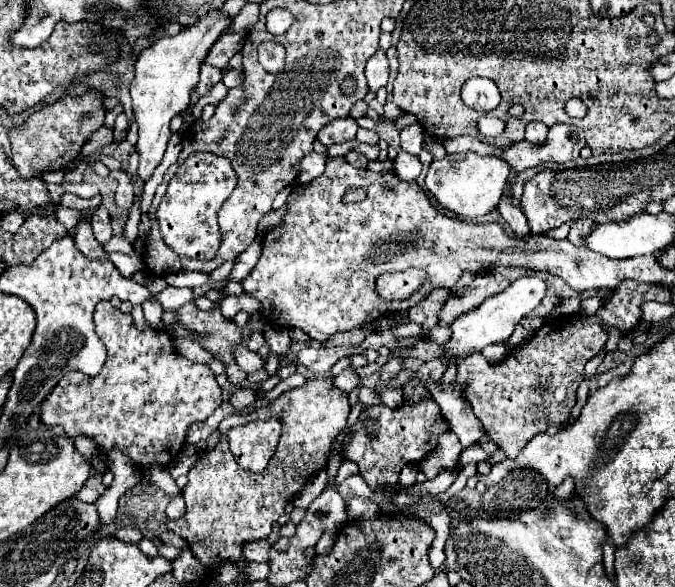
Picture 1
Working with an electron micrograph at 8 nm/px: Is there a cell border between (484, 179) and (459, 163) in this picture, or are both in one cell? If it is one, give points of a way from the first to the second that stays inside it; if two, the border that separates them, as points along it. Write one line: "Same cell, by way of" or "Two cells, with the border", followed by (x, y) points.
Same cell, by way of (472, 169)

